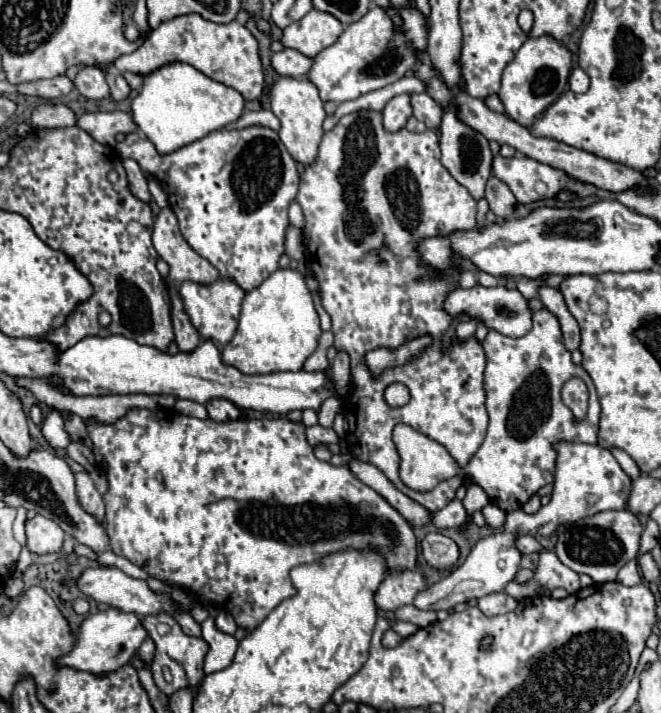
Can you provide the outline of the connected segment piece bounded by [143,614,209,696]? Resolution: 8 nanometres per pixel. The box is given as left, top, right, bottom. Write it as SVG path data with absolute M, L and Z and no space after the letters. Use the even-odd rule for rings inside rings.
M157 614L157 616L145 616L143 618L143 626L147 628L149 636L153 638L157 650L155 650L155 658L153 658L153 666L151 666L151 672L153 672L153 680L157 684L157 688L161 692L165 692L167 696L171 696L175 690L183 688L183 686L197 686L203 678L203 660L205 660L205 654L209 650L209 644L203 640L203 638L193 638L193 636L187 636L181 626L175 622L173 616L169 614ZM159 622L165 622L171 626L171 632L165 634L165 636L159 636L157 634L157 624ZM163 666L169 666L171 674L173 674L173 680L171 682L165 682L163 678Z

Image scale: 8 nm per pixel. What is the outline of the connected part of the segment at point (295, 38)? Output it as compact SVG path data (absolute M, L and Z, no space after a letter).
M311 10L305 18L293 22L283 30L281 44L285 48L295 48L297 52L303 52L303 56L315 58L323 48L335 44L341 32L343 26L337 18L319 10Z

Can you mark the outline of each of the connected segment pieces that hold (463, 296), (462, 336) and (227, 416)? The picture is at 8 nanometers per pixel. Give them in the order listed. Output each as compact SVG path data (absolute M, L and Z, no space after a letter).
M503 284L495 286L495 288L483 288L483 286L475 286L471 290L459 288L447 296L445 310L451 316L467 312L471 318L483 320L491 330L497 330L497 332L513 336L513 338L523 336L531 328L531 310L527 308L527 300L517 290L507 290Z
M472 319L468 322L461 322L456 326L455 334L459 340L466 340L474 335L478 321Z
M215 398L207 402L207 412L209 418L215 422L225 422L225 420L237 420L241 416L241 410L235 408L235 404L231 404L229 400L223 398Z

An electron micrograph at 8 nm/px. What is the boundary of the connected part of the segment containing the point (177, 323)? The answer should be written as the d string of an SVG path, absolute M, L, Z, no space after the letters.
M171 288L171 300L173 300L171 318L173 318L173 328L175 328L175 342L177 342L177 346L179 346L181 352L191 352L191 348L197 348L199 342L201 342L199 334L193 328L193 324L189 322L187 314L183 312L181 300L179 300L175 288Z

